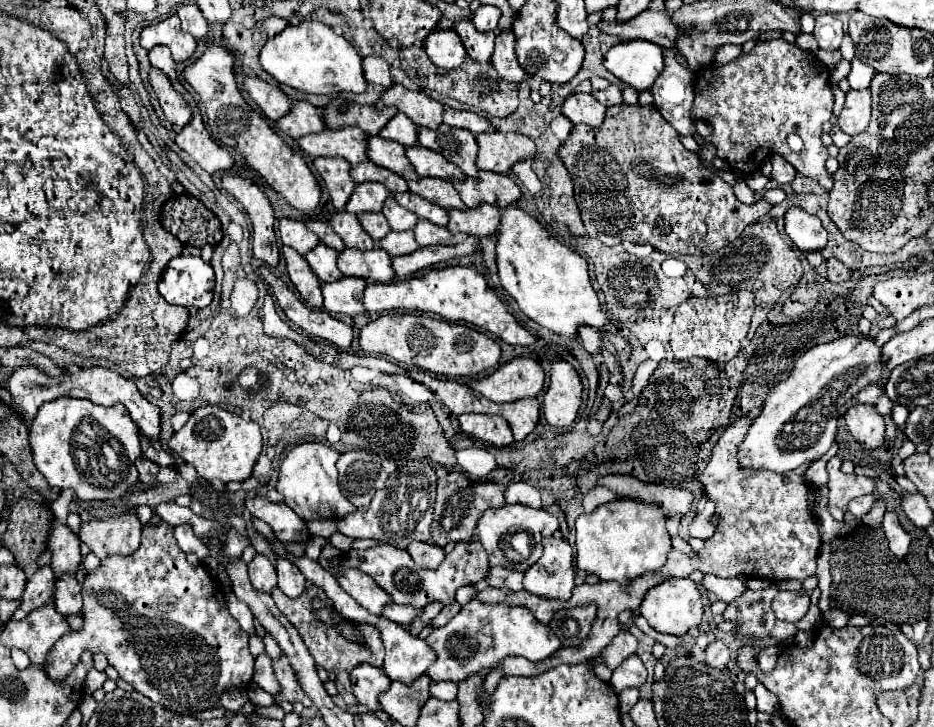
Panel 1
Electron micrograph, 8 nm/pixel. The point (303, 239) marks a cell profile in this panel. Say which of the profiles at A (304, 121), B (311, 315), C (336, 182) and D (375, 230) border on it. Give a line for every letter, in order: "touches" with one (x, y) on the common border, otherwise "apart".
A: apart
B: apart
C: apart
D: apart

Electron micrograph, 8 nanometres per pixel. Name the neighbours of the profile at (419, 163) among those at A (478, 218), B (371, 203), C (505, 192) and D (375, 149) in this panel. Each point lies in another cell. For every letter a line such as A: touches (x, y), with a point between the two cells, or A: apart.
A: apart
B: apart
C: touches (459, 178)
D: touches (410, 163)

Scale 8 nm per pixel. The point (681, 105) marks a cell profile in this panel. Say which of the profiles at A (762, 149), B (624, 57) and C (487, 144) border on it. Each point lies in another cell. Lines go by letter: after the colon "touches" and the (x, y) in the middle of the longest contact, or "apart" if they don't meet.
A: touches (693, 98)
B: touches (661, 70)
C: apart

